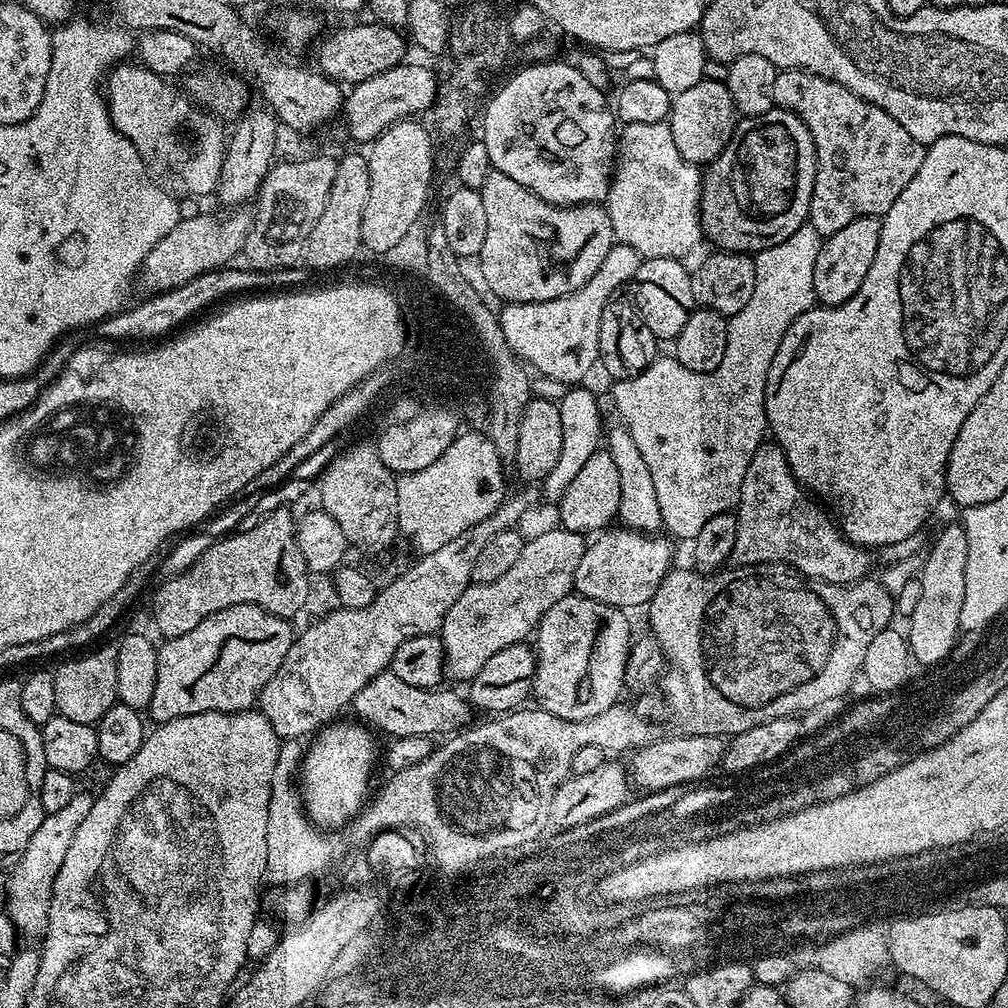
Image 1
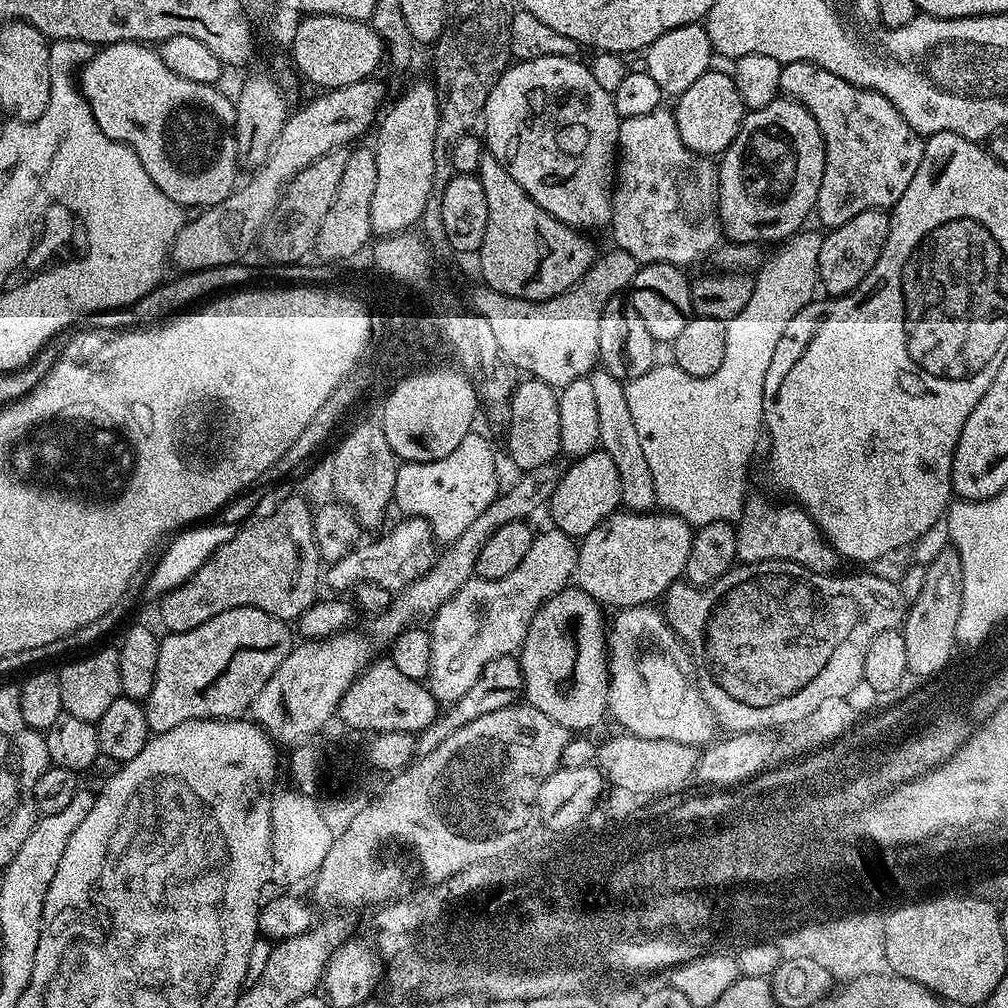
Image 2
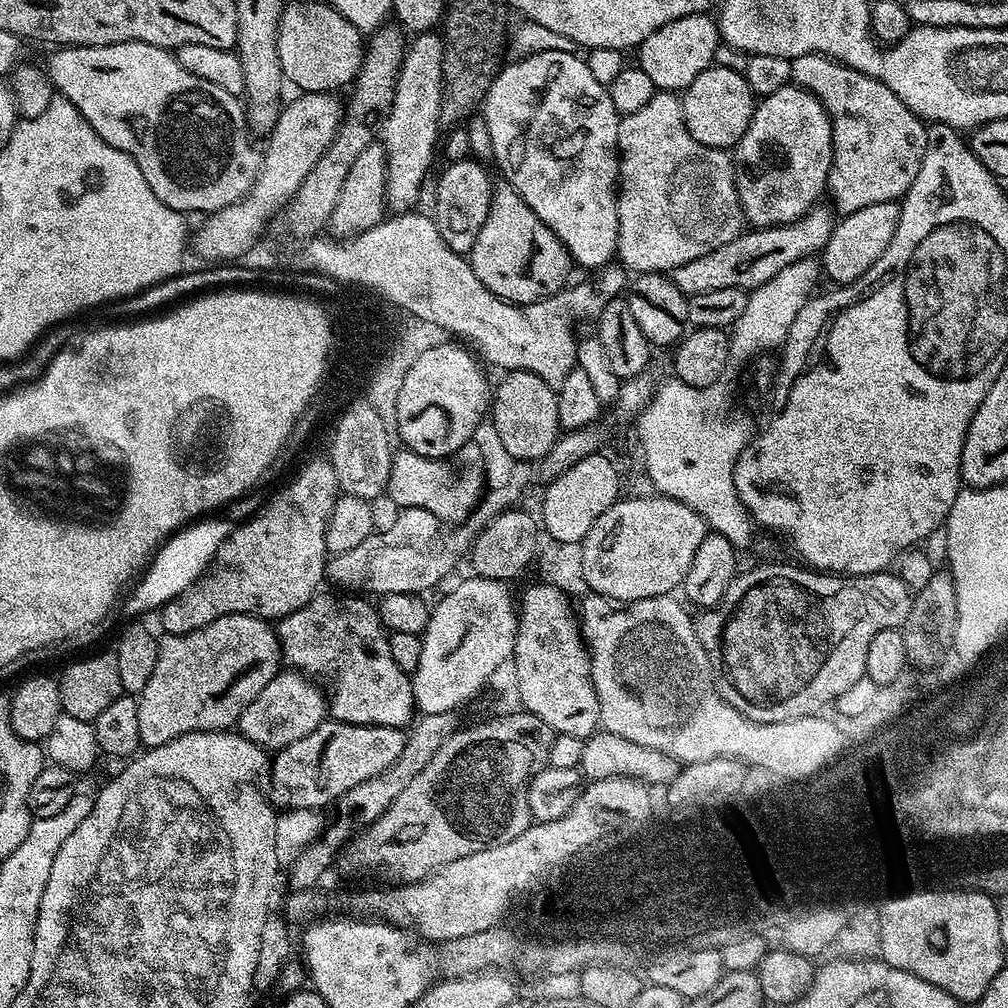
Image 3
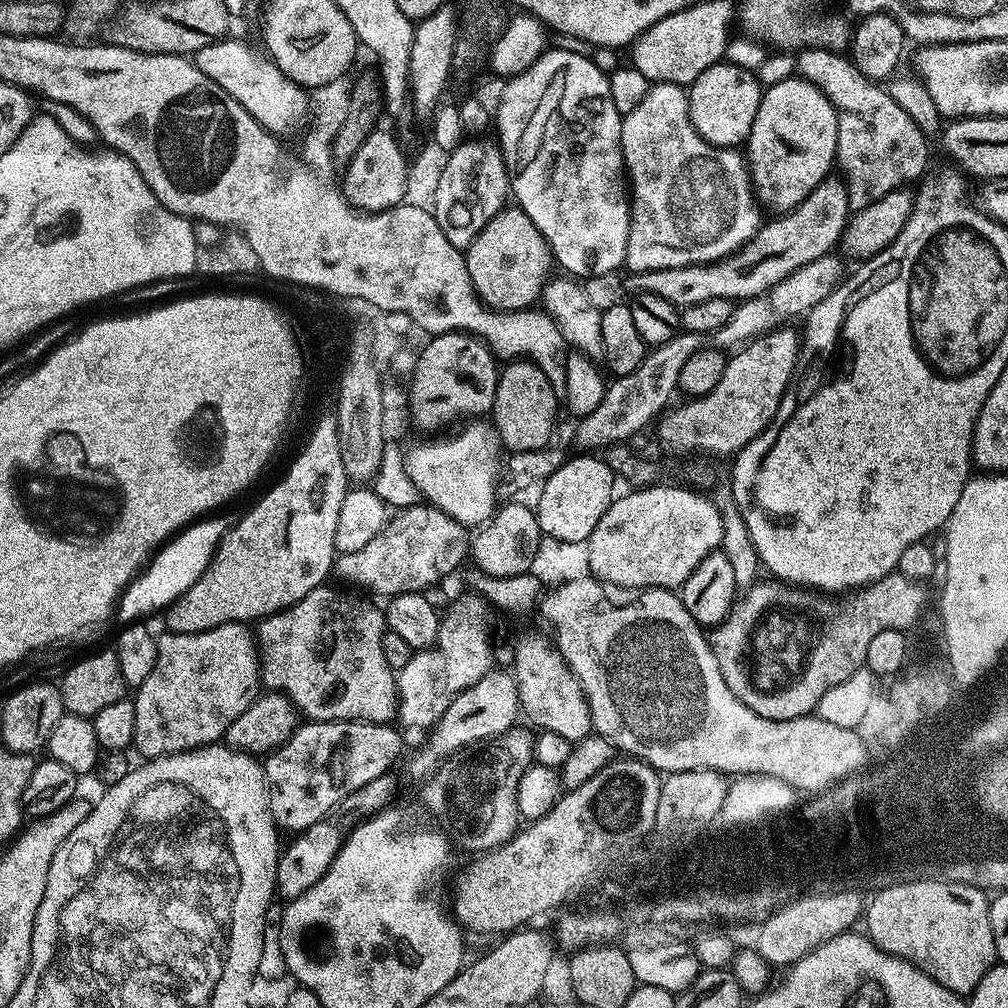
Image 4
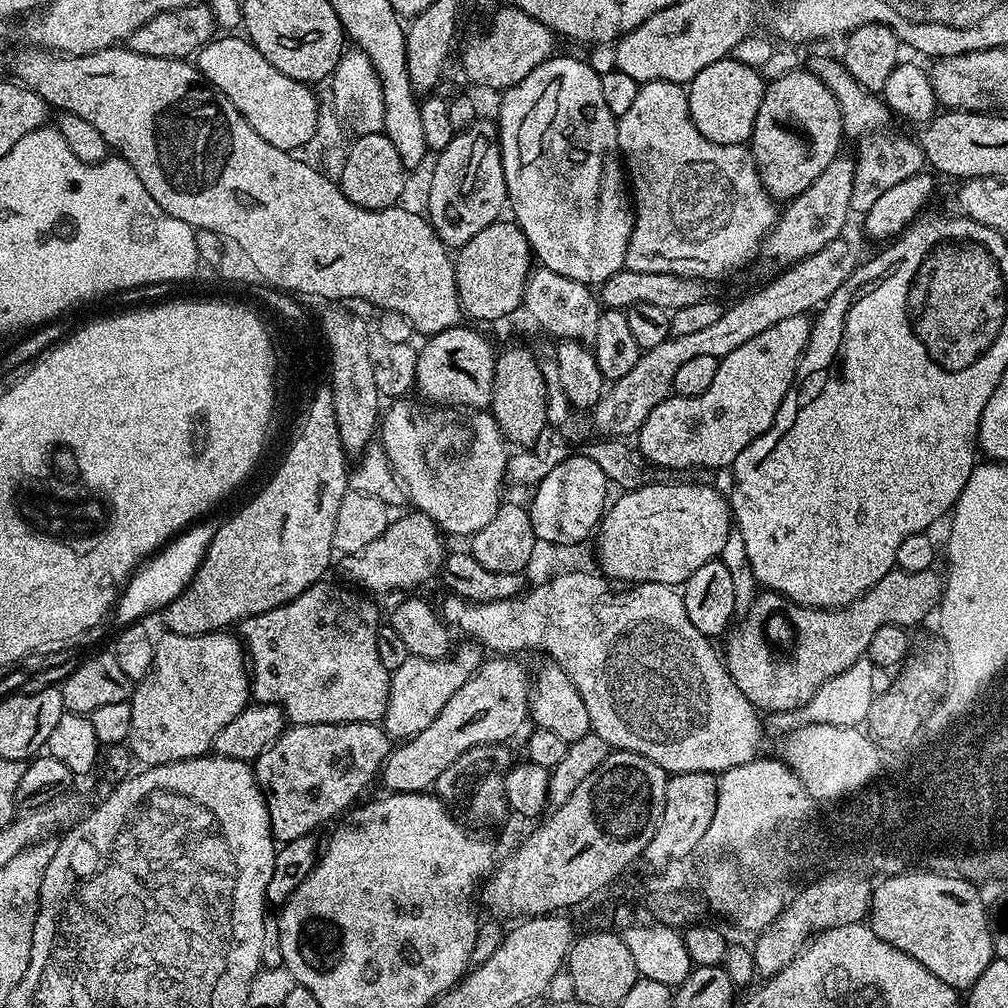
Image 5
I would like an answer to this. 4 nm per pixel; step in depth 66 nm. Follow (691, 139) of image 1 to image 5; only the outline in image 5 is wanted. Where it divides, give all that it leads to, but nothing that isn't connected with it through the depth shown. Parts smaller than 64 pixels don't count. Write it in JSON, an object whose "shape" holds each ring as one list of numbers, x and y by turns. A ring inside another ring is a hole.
{"shape":[[731,58,710,62,710,66,706,66,706,70,698,70,696,77,687,85,690,118,710,142,744,144,751,141,765,87,766,80,761,73,742,62]]}

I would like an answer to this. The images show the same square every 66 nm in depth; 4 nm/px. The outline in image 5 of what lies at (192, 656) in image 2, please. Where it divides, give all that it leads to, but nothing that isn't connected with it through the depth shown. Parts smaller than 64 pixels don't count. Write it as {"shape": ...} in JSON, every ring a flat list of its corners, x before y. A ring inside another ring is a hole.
{"shape":[[170,631,156,640,152,669,135,685,130,701,130,734,126,741,133,761,144,766,173,764,179,760,193,760,211,749,222,726,230,726,238,714,250,703,250,672,246,667,246,653,241,641,231,631,207,632,197,636,183,636]]}

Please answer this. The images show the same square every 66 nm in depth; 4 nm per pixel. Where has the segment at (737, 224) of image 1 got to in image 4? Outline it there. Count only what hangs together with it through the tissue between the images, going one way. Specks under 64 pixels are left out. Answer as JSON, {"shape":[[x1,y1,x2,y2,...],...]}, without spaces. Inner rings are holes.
{"shape":[[793,75,788,80,778,82,763,89,758,114,746,141,746,167,754,189,754,195,765,209,773,208,773,213,783,214,798,207,823,180,829,179,836,164,838,146,838,118,836,108,828,101,826,94,818,90,809,80,801,80]]}

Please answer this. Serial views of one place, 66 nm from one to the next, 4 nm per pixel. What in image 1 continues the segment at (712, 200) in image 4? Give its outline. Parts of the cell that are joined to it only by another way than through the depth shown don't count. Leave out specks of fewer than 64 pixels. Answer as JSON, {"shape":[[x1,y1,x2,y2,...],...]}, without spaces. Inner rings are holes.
{"shape":[[667,122,623,125,618,132,612,182,608,185,606,201,613,237,630,246,642,258,684,258,702,241,701,183,701,169,678,154]]}

